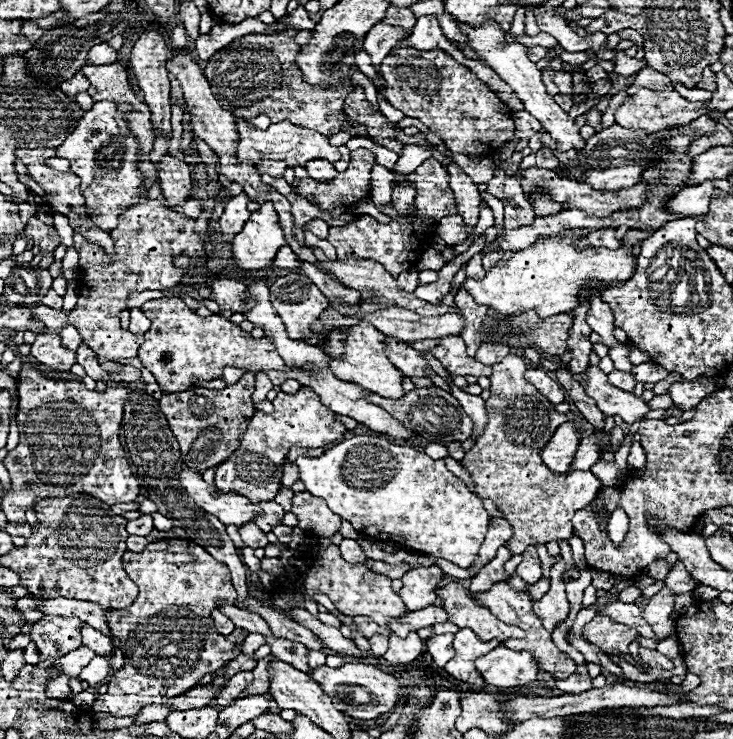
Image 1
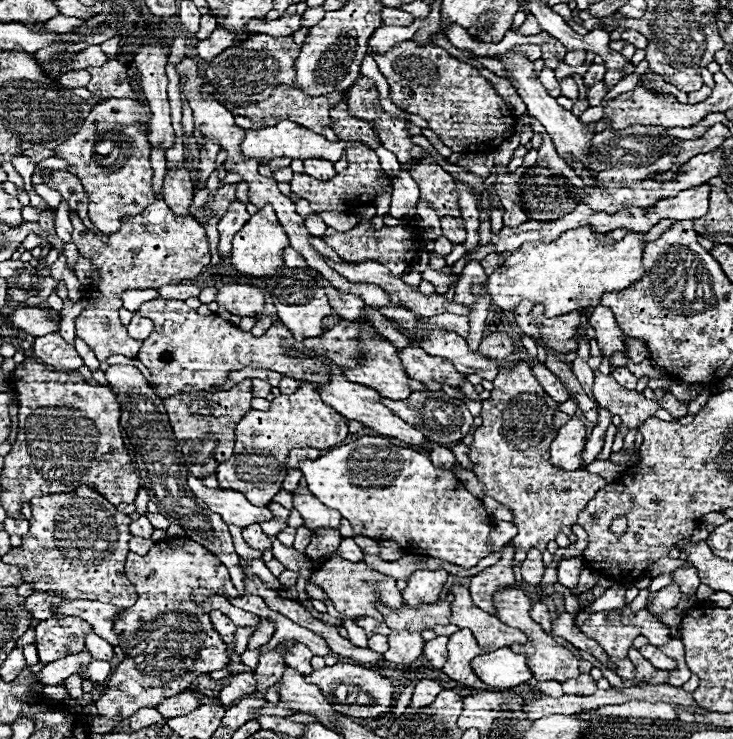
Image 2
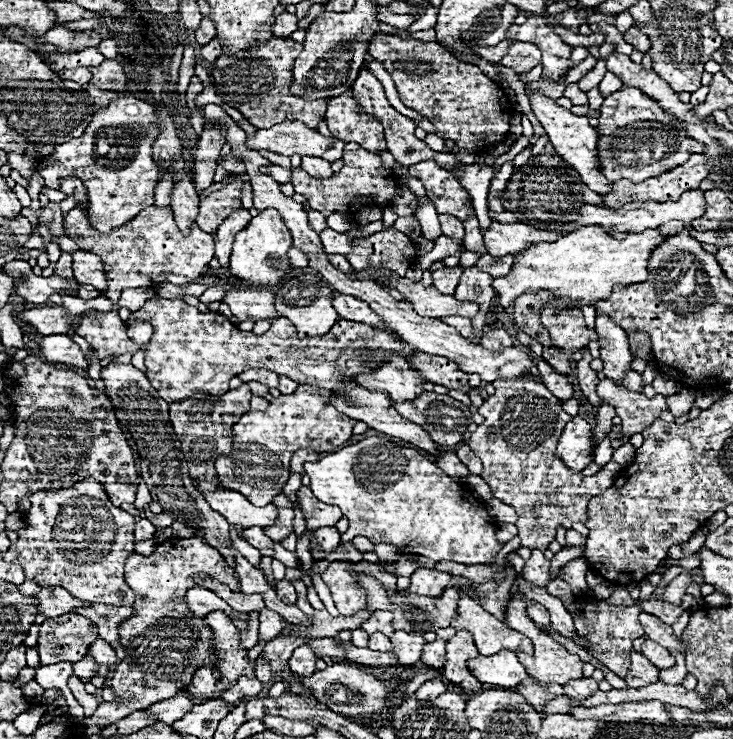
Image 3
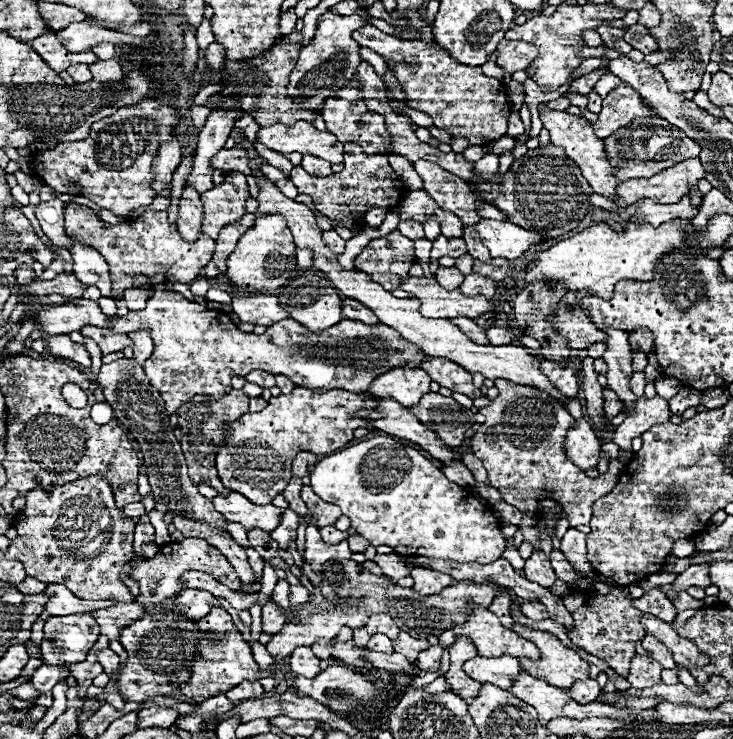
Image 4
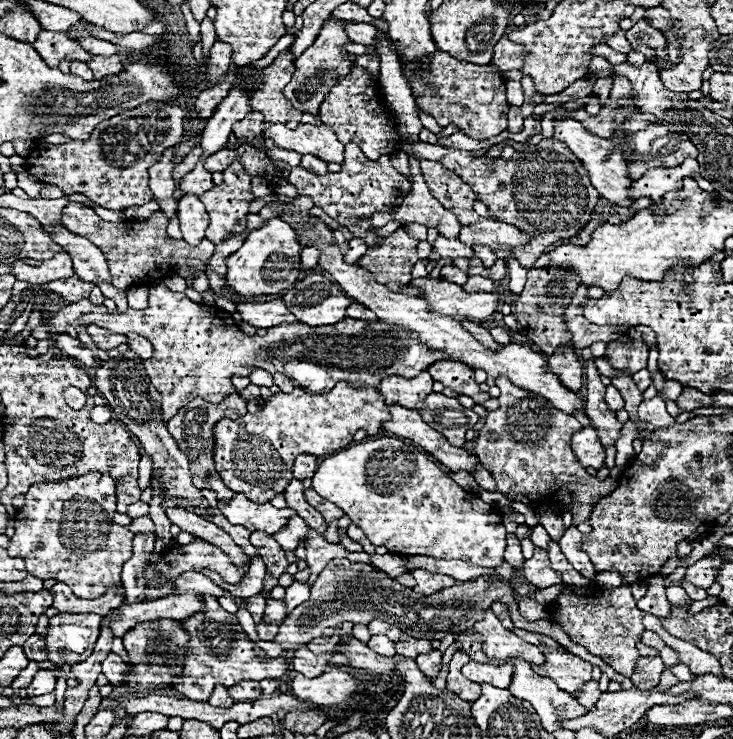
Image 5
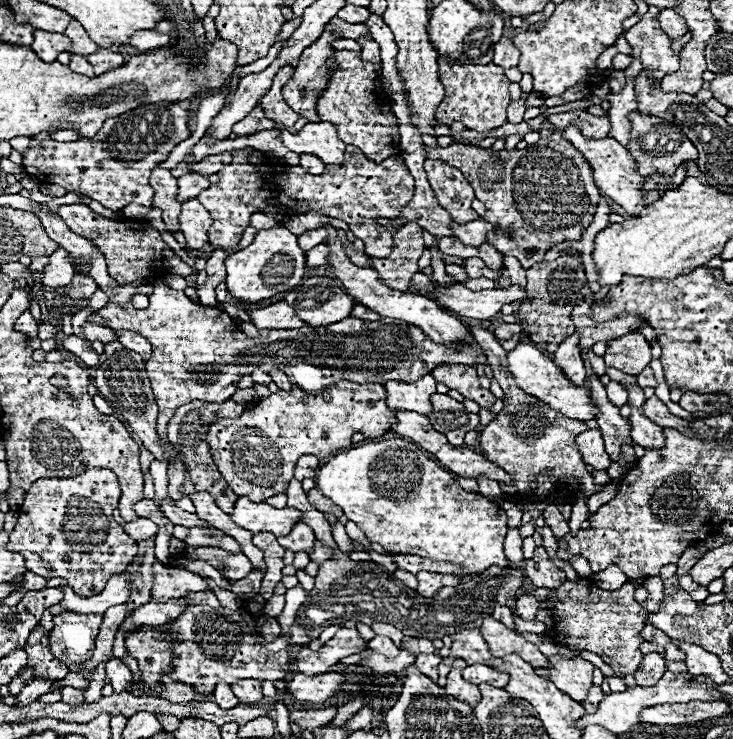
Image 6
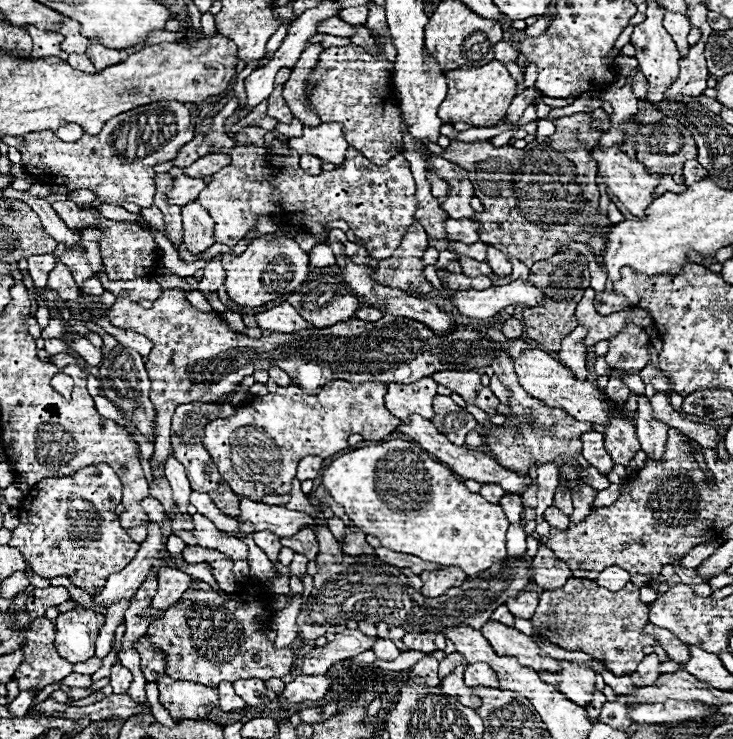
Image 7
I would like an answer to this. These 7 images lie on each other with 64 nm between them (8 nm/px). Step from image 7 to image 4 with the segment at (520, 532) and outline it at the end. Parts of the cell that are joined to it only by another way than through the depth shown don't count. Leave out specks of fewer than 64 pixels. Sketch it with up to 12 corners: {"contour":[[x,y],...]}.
{"contour":[[508,540],[502,558],[506,558],[514,568],[522,570],[524,558],[518,548]]}

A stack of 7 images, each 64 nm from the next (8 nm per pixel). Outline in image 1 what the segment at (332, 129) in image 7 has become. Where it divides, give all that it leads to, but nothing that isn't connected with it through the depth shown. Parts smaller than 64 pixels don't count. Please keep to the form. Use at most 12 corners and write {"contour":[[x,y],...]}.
{"contour":[[238,118],[238,160],[338,162],[328,138],[288,120],[268,130]]}

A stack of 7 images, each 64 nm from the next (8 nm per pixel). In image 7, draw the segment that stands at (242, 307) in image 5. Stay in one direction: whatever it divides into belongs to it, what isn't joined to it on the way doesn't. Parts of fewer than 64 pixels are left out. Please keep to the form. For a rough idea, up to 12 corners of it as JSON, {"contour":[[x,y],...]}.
{"contour":[[288,302],[256,314],[262,330],[300,332],[312,328]]}

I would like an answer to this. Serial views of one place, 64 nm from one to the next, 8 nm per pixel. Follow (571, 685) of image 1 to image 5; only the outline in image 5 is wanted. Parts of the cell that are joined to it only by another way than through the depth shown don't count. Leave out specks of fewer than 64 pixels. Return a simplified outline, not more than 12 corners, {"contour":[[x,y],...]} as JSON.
{"contour":[[590,680],[578,702],[586,708],[594,708],[600,698],[598,682]]}

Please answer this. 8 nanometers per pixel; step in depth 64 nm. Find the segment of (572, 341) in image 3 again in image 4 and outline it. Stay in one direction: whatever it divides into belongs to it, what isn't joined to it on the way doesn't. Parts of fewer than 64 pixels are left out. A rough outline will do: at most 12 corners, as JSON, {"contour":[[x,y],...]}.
{"contour":[[580,308],[556,314],[552,324],[572,350],[608,340]]}

